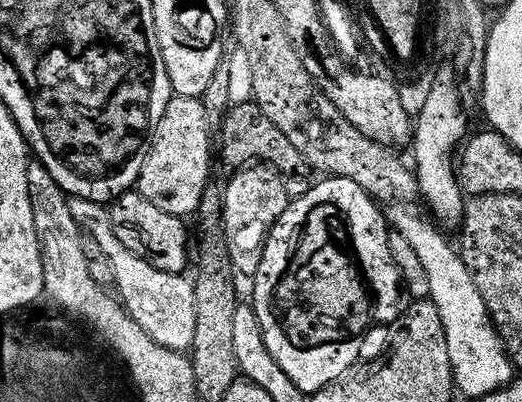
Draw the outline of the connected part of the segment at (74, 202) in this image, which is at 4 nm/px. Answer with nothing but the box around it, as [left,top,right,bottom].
[67,196,196,353]

